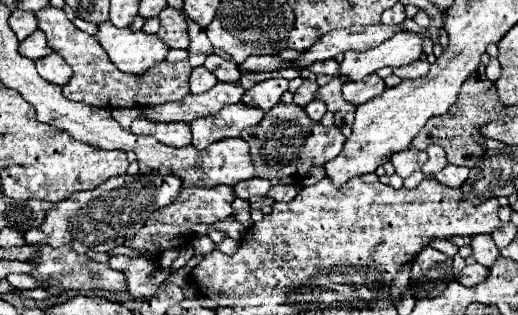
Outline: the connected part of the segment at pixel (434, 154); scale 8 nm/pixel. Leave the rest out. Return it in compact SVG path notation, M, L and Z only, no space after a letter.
M428 145L426 153L428 153L430 159L428 159L428 163L422 167L424 173L438 173L438 171L442 171L442 169L448 165L446 153L444 153L444 149L440 149L440 145Z

